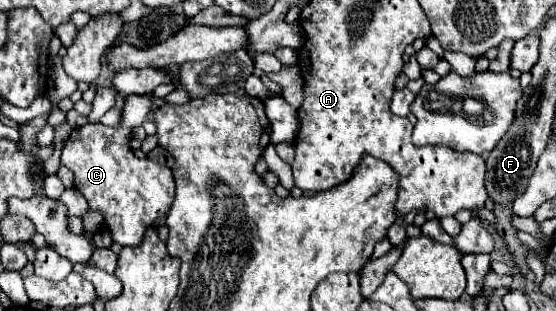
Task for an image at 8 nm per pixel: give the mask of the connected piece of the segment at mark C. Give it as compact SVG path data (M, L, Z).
M128 96L128 100L124 102L122 124L118 128L108 128L104 124L86 124L82 128L72 130L72 134L66 140L64 150L62 150L62 164L74 174L74 188L82 192L90 210L98 210L104 216L104 228L110 232L112 242L118 242L122 246L140 244L146 228L150 224L154 224L156 218L160 218L168 212L168 206L172 204L172 198L174 198L172 170L154 160L138 160L128 146L130 130L134 126L140 126L146 120L150 108L152 108L152 104L150 104L148 96Z

